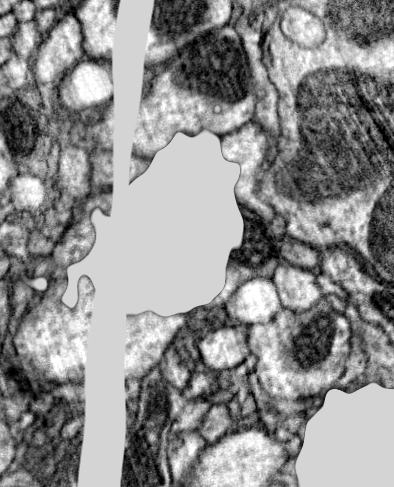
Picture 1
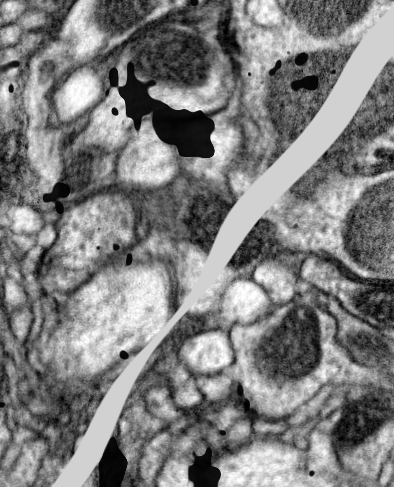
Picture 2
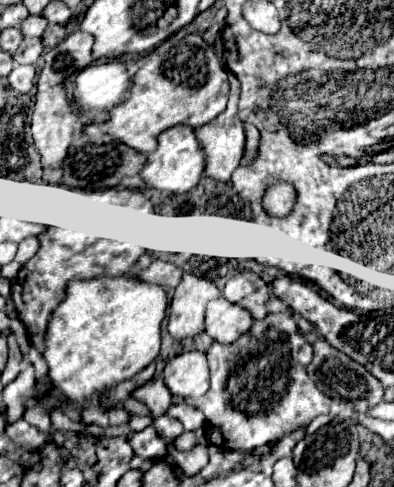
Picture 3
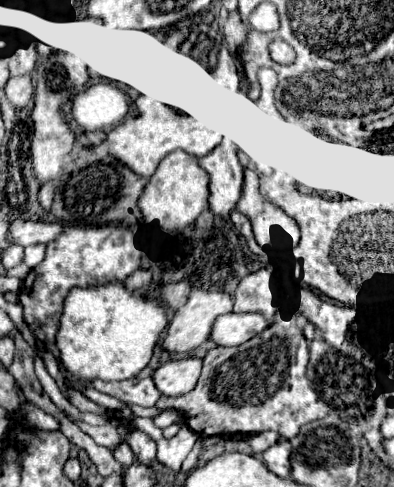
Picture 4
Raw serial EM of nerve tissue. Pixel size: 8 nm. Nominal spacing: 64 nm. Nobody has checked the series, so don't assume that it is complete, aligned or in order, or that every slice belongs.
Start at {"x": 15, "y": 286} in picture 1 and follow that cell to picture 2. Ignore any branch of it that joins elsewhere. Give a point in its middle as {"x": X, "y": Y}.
{"x": 20, "y": 321}

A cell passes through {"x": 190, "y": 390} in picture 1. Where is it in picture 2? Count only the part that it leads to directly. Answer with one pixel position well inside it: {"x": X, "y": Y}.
{"x": 182, "y": 383}

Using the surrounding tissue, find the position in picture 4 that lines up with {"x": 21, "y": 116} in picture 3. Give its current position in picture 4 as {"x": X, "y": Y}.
{"x": 14, "y": 142}

